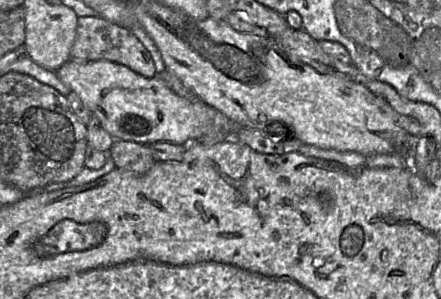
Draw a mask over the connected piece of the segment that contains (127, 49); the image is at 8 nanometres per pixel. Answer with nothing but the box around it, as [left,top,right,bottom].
[70,17,157,78]

